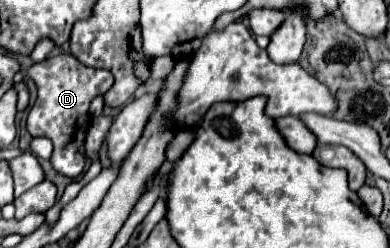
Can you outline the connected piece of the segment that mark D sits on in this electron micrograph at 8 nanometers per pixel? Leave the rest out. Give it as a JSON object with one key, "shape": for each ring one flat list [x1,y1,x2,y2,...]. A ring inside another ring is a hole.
{"shape":[[72,54,46,58,30,68,30,78,38,86,36,104,28,116,28,132,32,136,48,136,54,142,50,164,66,178,78,178,86,170,86,134,90,128,90,102,94,96,112,88,114,76,108,70,96,70,80,64]]}

